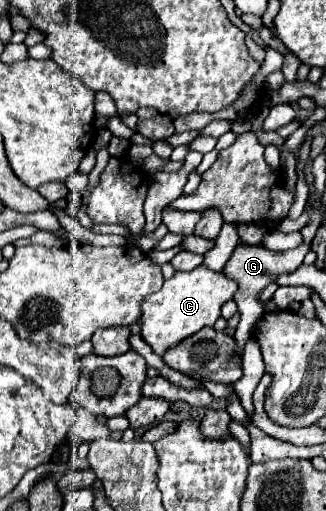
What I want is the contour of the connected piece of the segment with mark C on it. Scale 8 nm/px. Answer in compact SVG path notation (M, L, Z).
M205 264L197 266L191 272L175 272L169 280L163 282L159 292L145 298L141 316L141 336L153 348L153 352L163 356L167 348L193 336L203 326L213 326L221 316L221 306L231 300L235 292L237 284L231 278L207 268Z

